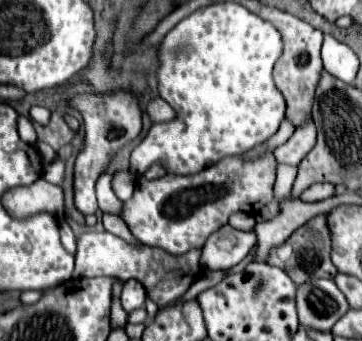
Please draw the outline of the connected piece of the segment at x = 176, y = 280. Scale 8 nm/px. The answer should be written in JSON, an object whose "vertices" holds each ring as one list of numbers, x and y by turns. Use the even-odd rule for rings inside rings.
{"vertices":[[83,232,77,238,73,278,97,278,97,276,115,276,121,280,135,278,147,288,149,298,163,308,171,300,183,296,187,288,197,280,199,256,201,250,189,250,183,256,171,256,161,248,131,246,111,232]]}

